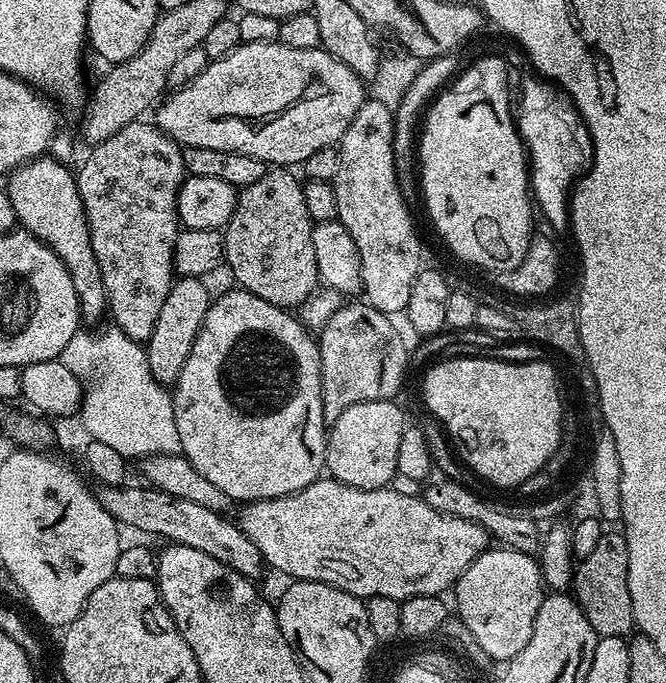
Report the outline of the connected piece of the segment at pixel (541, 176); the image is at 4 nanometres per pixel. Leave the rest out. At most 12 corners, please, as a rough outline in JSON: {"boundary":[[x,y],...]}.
{"boundary":[[528,88],[518,131],[530,192],[552,228],[592,166],[592,136],[567,92]]}

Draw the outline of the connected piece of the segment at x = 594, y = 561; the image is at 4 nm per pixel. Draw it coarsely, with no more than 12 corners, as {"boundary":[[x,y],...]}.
{"boundary":[[604,530],[571,591],[597,637],[627,637],[628,543]]}

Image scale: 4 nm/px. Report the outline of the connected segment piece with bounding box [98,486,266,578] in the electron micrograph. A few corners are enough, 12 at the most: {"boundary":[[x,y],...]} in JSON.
{"boundary":[[104,486],[117,525],[266,572],[239,523],[161,488]]}

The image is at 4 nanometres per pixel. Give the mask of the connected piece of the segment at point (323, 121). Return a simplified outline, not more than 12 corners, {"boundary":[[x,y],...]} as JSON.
{"boundary":[[242,42],[169,91],[184,148],[300,166],[365,81],[321,47]]}

